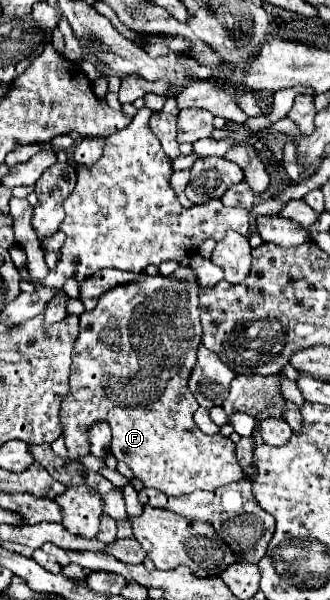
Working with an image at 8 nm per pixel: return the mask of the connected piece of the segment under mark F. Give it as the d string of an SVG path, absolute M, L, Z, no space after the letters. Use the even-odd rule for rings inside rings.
M145 275L141 283L131 283L131 285L119 285L107 293L103 293L103 297L99 299L99 305L93 311L83 313L79 319L79 337L75 341L73 347L73 365L71 365L71 377L69 377L69 387L71 391L67 393L67 397L61 403L61 423L63 423L63 435L65 435L65 445L67 445L67 457L69 459L81 459L85 455L85 433L91 425L95 423L109 423L111 431L113 431L113 455L117 457L117 461L123 461L129 465L129 469L135 473L137 479L141 479L145 483L145 487L153 487L163 491L165 495L185 495L191 493L195 489L205 489L205 491L215 491L221 485L233 483L237 479L243 479L243 471L235 459L233 447L235 443L229 438L218 433L217 435L205 435L193 421L193 415L197 411L197 401L193 397L193 393L187 387L191 369L195 365L197 359L197 347L201 345L201 323L199 323L199 285L195 281L185 283L185 281L177 281L171 277L163 277L163 275Z

